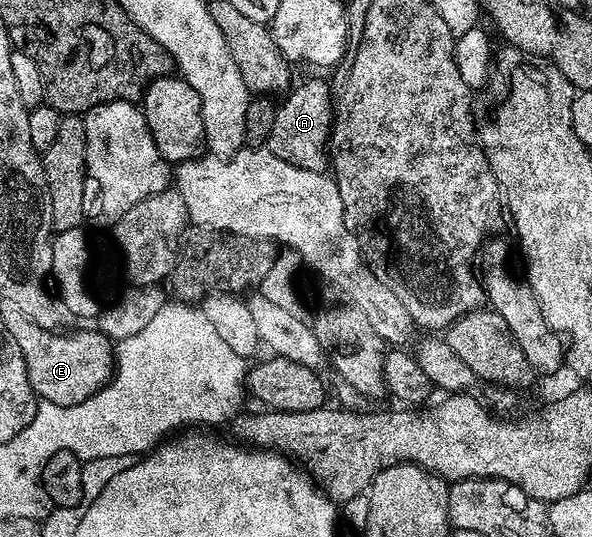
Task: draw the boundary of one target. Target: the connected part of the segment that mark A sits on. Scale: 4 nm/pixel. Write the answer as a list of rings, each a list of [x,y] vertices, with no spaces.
[[[317,77],[296,85],[284,94],[285,102],[276,106],[270,137],[264,148],[295,167],[303,167],[303,171],[324,173],[327,169],[327,146],[335,116],[335,101],[331,93],[329,97],[328,83]]]

